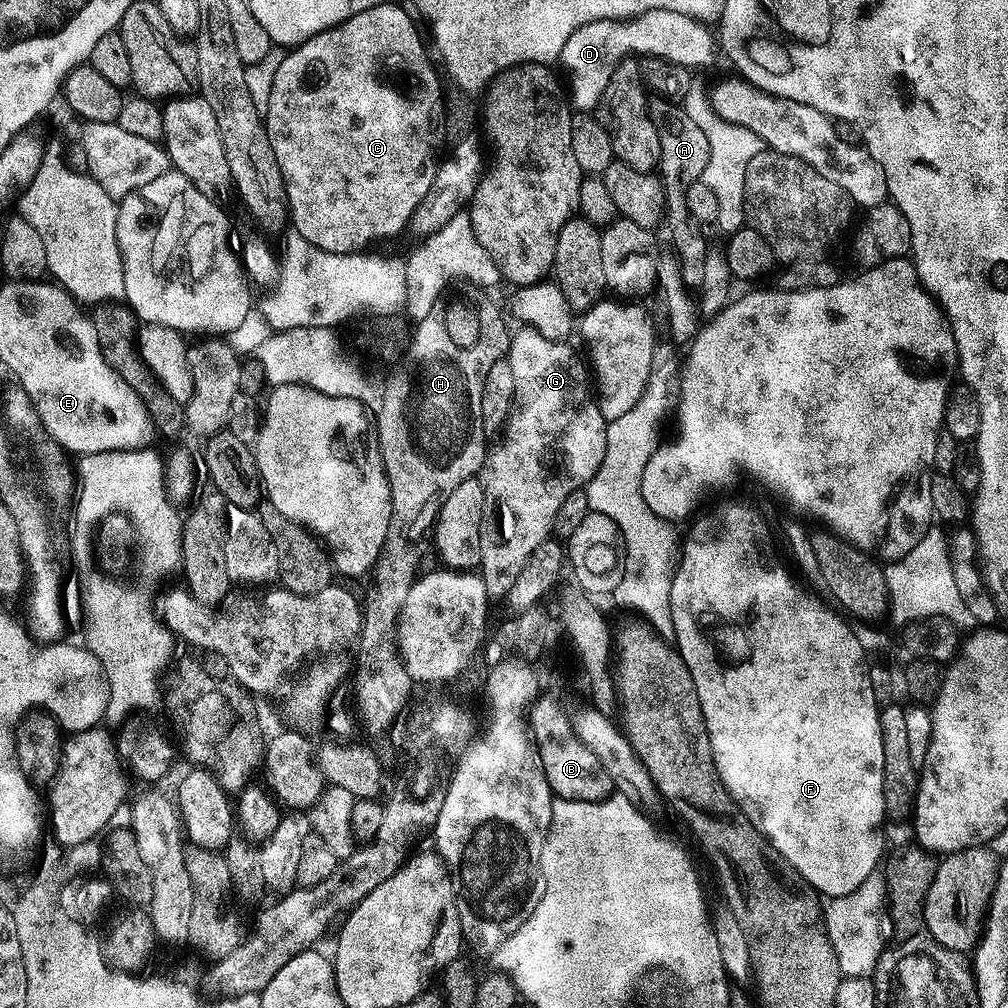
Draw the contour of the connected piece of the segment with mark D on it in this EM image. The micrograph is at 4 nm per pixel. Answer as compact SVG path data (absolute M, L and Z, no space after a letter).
M648 10L644 11L640 15L632 16L630 19L624 20L616 20L616 19L602 19L598 22L590 22L584 23L583 26L579 27L574 33L570 34L570 38L566 40L566 45L560 51L560 59L561 65L564 64L568 76L570 78L570 82L568 81L568 97L569 103L573 107L575 111L587 111L592 112L595 111L600 104L601 96L606 90L606 85L610 82L610 77L614 74L614 70L617 69L618 62L625 60L627 58L633 56L658 56L662 58L666 58L668 61L676 62L678 65L682 65L687 69L696 69L696 66L708 66L715 62L716 58L720 56L719 54L719 47L718 47L718 40L715 36L715 33L712 31L710 32L709 28L711 28L705 21L700 21L698 19L690 18L689 15L680 14L674 10Z

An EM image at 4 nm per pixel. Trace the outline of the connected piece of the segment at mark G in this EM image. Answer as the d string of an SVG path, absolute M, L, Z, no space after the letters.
M529 326L518 328L511 337L506 357L510 370L514 370L514 407L502 432L504 441L493 452L491 449L487 453L482 469L484 527L479 571L492 594L507 594L510 591L521 564L525 564L546 544L548 535L553 535L562 502L566 502L566 497L574 494L574 490L588 485L598 466L602 466L602 458L606 454L608 421L604 420L602 410L594 399L585 361L580 361L572 353L571 343L547 340Z

